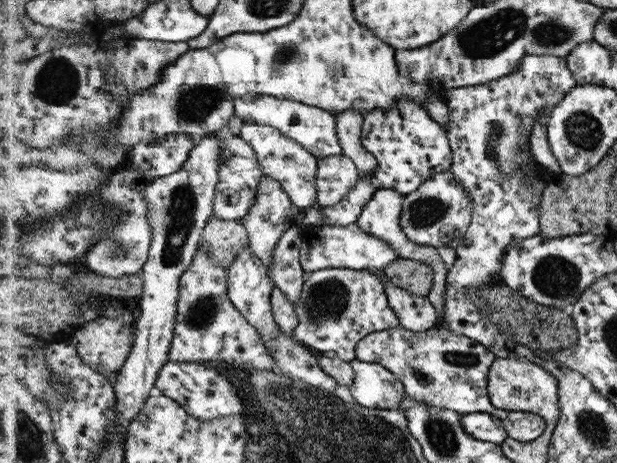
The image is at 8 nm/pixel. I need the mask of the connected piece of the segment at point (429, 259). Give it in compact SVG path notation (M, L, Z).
M379 187L374 192L373 197L370 198L370 202L362 209L361 216L357 218L355 222L362 231L366 231L368 234L373 235L375 238L381 239L382 243L388 243L390 247L397 251L399 257L404 259L410 259L426 263L426 265L432 267L433 272L433 284L428 292L427 298L434 305L439 316L444 314L444 304L446 304L446 276L448 270L444 265L444 261L440 258L438 250L433 247L425 247L415 244L410 241L408 236L402 231L401 228L401 212L404 208L405 196L401 191L394 190L394 188L382 188Z

